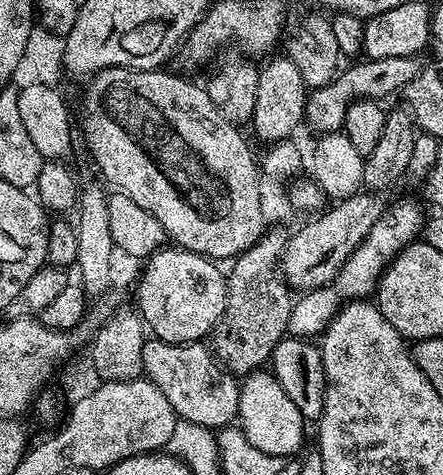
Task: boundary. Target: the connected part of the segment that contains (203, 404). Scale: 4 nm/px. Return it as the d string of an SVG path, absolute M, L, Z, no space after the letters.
M151 337L144 344L142 373L147 382L156 384L156 388L164 392L165 399L172 404L181 421L226 428L237 419L239 379L214 357L209 345L202 342L172 344Z

